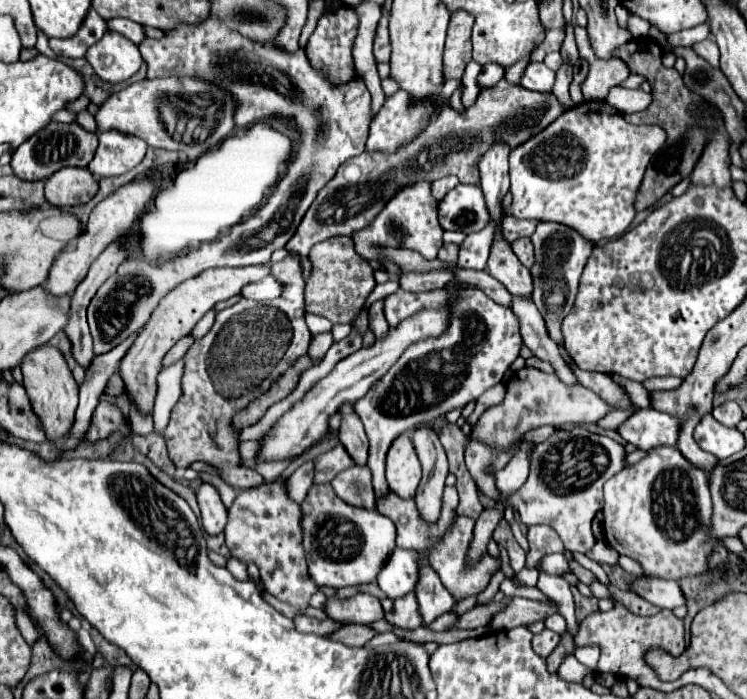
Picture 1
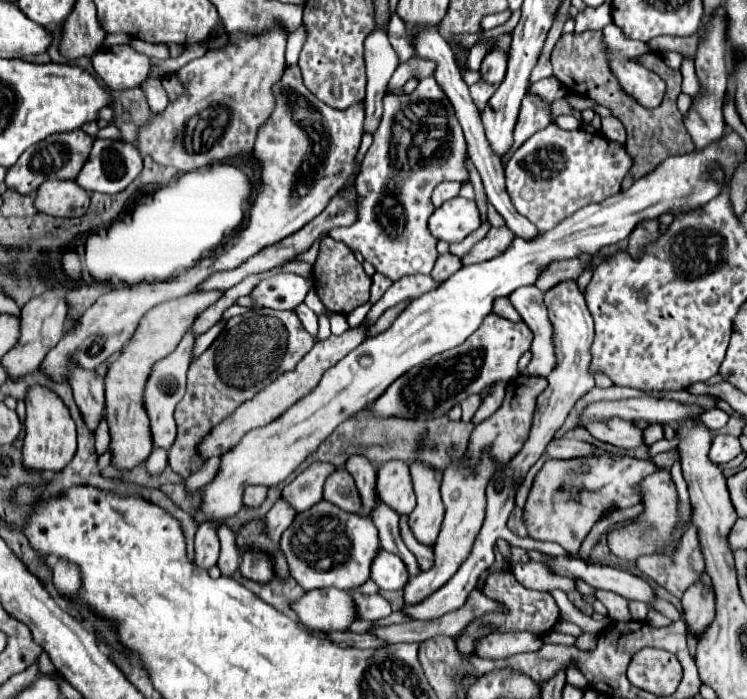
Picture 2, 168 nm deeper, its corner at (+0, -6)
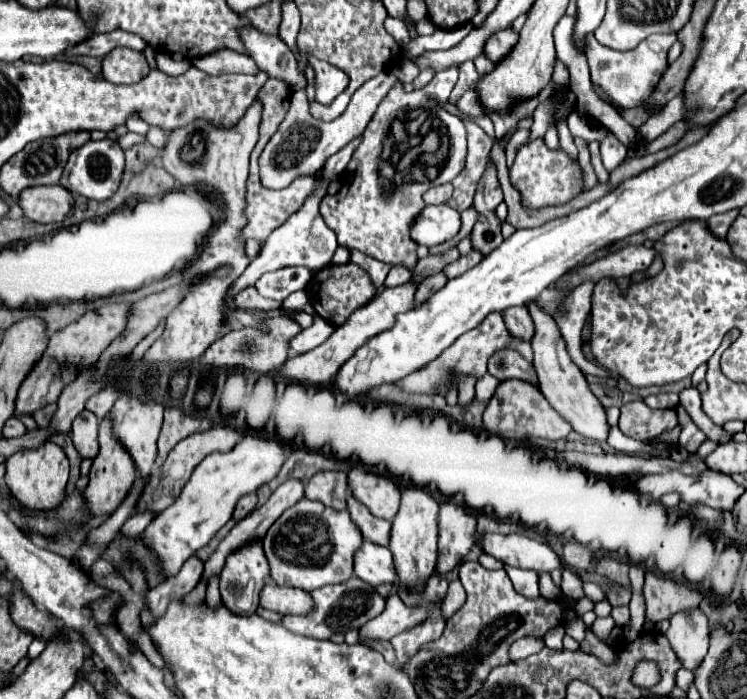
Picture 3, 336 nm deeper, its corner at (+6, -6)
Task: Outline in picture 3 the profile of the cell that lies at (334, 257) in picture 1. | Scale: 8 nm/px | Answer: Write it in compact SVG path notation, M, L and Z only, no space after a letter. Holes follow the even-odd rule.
M345 263L345 265L327 265L327 267L319 269L311 277L309 285L305 287L305 293L309 297L311 307L315 309L315 313L319 317L323 317L325 321L329 321L333 325L341 325L349 319L349 315L355 309L363 307L375 295L375 287L365 269L361 269L355 263Z

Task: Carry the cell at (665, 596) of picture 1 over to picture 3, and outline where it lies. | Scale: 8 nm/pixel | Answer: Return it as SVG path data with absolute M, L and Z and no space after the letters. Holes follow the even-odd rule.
M477 535L483 551L503 561L505 565L531 569L535 573L551 573L553 569L563 571L565 565L559 555L545 543L529 539L525 535Z

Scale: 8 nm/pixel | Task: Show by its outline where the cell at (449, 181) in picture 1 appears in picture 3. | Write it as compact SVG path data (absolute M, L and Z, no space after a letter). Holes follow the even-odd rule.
M445 183L445 185L439 185L439 187L433 187L429 189L423 199L427 205L441 205L441 203L447 203L449 197L453 193L453 185L451 183Z

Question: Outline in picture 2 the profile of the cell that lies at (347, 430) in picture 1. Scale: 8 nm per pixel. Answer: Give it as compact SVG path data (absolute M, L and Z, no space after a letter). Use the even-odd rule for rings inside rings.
M353 455L345 469L353 475L355 485L361 495L361 513L365 517L371 515L371 511L377 507L377 495L375 495L375 475L377 471L371 467L371 463L365 457Z

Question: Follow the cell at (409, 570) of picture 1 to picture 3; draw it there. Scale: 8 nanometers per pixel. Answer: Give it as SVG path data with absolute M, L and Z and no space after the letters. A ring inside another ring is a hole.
M363 541L361 549L355 553L355 575L373 587L395 583L397 571L389 547L379 547L371 541Z

